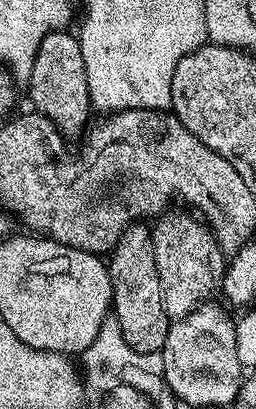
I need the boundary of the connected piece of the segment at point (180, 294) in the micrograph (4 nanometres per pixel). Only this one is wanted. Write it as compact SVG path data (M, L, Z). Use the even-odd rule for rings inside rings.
M170 210L152 224L155 245L155 269L159 269L159 285L163 309L170 320L181 319L206 302L212 291L216 292L225 275L227 256L219 249L213 232L196 214L184 215Z

